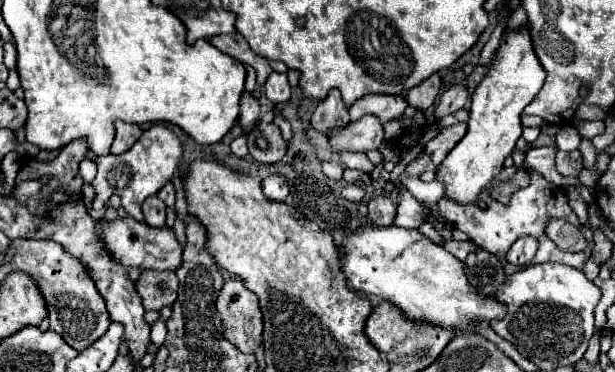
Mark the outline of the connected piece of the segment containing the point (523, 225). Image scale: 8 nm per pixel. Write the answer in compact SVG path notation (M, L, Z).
M527 169L529 175L531 175L531 181L525 189L517 191L509 205L503 205L495 199L487 199L487 205L483 207L481 203L467 203L467 205L461 205L461 203L453 203L451 199L443 197L437 205L439 205L439 213L441 217L453 225L455 229L463 231L471 243L475 243L477 247L485 249L485 251L491 251L495 257L503 259L509 251L509 247L523 235L533 235L537 241L539 241L539 251L533 259L533 263L545 263L545 261L557 261L557 263L565 263L569 267L575 267L575 269L581 269L583 263L589 259L591 255L591 249L593 249L593 231L591 229L583 229L583 235L587 239L587 247L579 253L567 253L567 251L561 251L547 235L545 235L545 221L549 217L557 217L557 219L565 219L567 223L579 227L579 219L577 215L573 213L573 209L569 207L569 199L567 199L567 193L563 187L557 187L549 181L545 181L545 177L535 171L535 169Z

